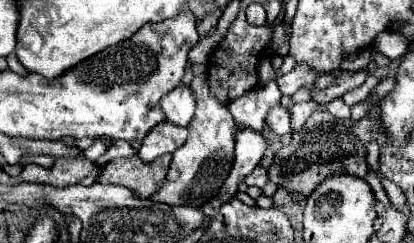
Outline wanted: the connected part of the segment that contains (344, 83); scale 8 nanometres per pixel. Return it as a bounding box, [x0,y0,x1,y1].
[313,69,367,103]

